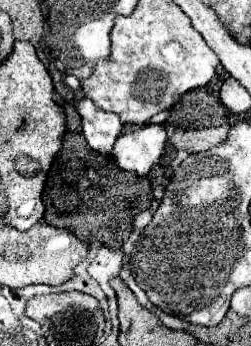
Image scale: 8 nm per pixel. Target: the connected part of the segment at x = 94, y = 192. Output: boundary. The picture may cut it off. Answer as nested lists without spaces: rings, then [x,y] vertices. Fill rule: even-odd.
[[[68,130],[62,140],[62,150],[56,154],[46,176],[42,200],[46,206],[44,222],[54,224],[56,228],[68,228],[72,216],[92,214],[88,210],[90,206],[132,206],[132,210],[136,210],[136,206],[150,206],[152,194],[148,178],[116,168],[112,156],[104,156],[88,148],[82,132]]]

